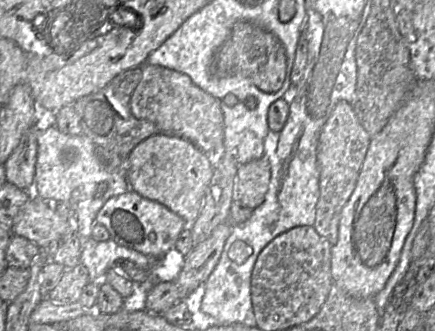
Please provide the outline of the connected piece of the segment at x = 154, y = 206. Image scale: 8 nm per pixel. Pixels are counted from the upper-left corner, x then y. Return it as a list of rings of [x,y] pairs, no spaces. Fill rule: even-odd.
[[[132,189],[106,201],[98,211],[95,221],[108,230],[110,239],[117,244],[152,259],[161,258],[169,249],[174,248],[179,234],[188,227],[183,218],[166,206],[144,198]]]

